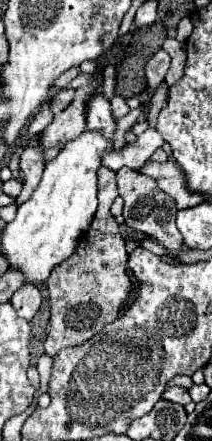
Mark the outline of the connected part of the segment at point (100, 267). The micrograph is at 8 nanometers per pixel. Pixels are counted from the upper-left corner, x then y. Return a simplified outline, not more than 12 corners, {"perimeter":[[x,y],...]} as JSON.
{"perimeter":[[115,171],[71,259],[47,279],[45,353],[77,347],[119,317],[133,281],[109,215]]}

